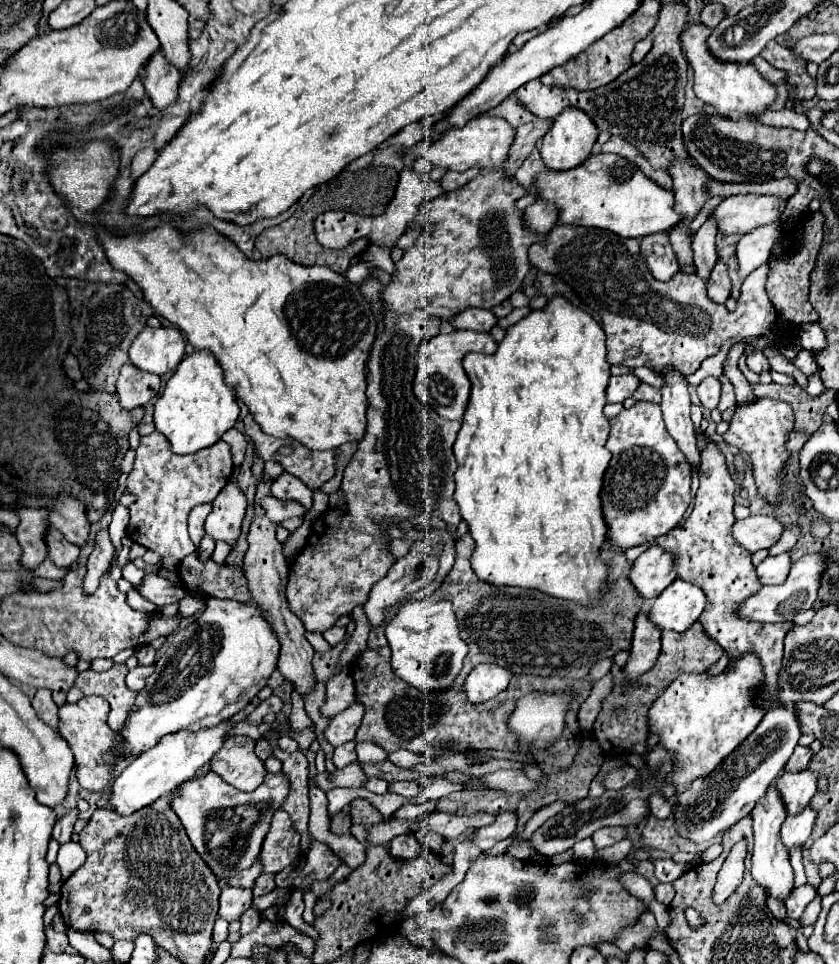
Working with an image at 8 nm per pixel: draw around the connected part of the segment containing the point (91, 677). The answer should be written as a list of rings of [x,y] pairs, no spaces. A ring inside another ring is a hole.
[[[122,663],[100,673],[82,671],[76,679],[76,687],[82,689],[84,695],[98,695],[110,703],[108,727],[112,727],[112,731],[118,731],[120,727],[124,727],[124,721],[128,719],[128,711],[136,699],[136,693],[132,693],[124,683],[126,673],[128,673],[128,667]]]

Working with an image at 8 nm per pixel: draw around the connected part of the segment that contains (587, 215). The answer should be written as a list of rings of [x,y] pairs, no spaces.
[[[598,153],[570,171],[544,171],[536,189],[540,199],[560,207],[560,223],[606,229],[622,239],[670,233],[680,223],[680,213],[674,211],[674,191],[660,187],[620,155]]]

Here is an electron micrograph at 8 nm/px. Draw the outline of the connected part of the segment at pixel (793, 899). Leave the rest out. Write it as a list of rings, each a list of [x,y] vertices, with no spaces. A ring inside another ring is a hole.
[[[802,885],[802,887],[794,887],[792,893],[788,895],[788,899],[784,901],[786,903],[786,909],[788,909],[788,915],[792,919],[800,919],[806,905],[816,897],[816,887],[812,885]]]

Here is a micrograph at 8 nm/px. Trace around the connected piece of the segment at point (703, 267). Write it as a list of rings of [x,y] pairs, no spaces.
[[[710,213],[708,219],[702,223],[702,227],[700,227],[700,229],[696,231],[696,235],[692,237],[694,265],[696,265],[696,269],[698,269],[696,275],[698,275],[700,279],[704,279],[704,281],[708,281],[710,271],[712,271],[712,267],[714,267],[714,263],[716,263],[716,257],[718,257],[716,245],[714,245],[716,233],[718,233],[718,229],[716,229],[716,219],[714,219],[714,215]]]

